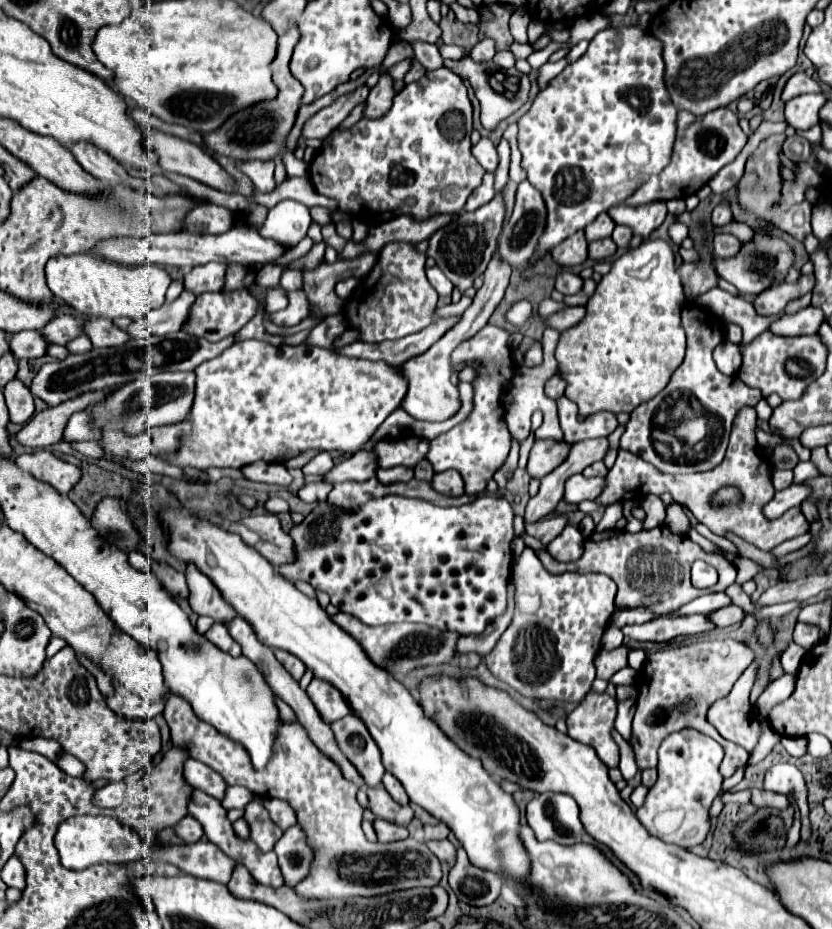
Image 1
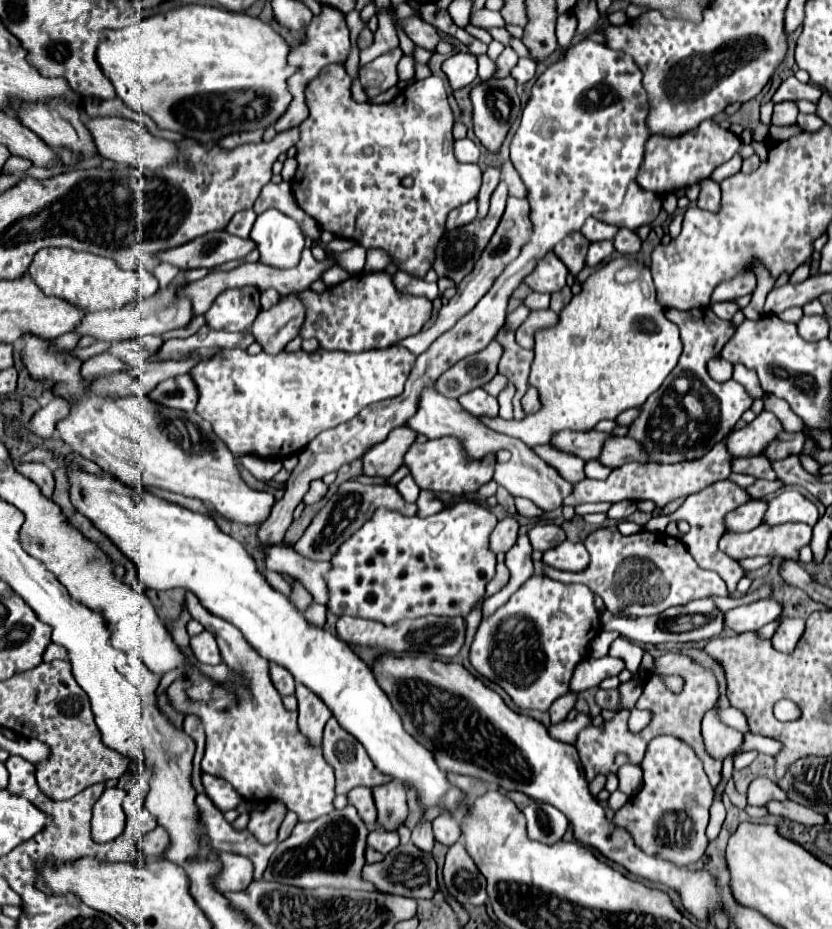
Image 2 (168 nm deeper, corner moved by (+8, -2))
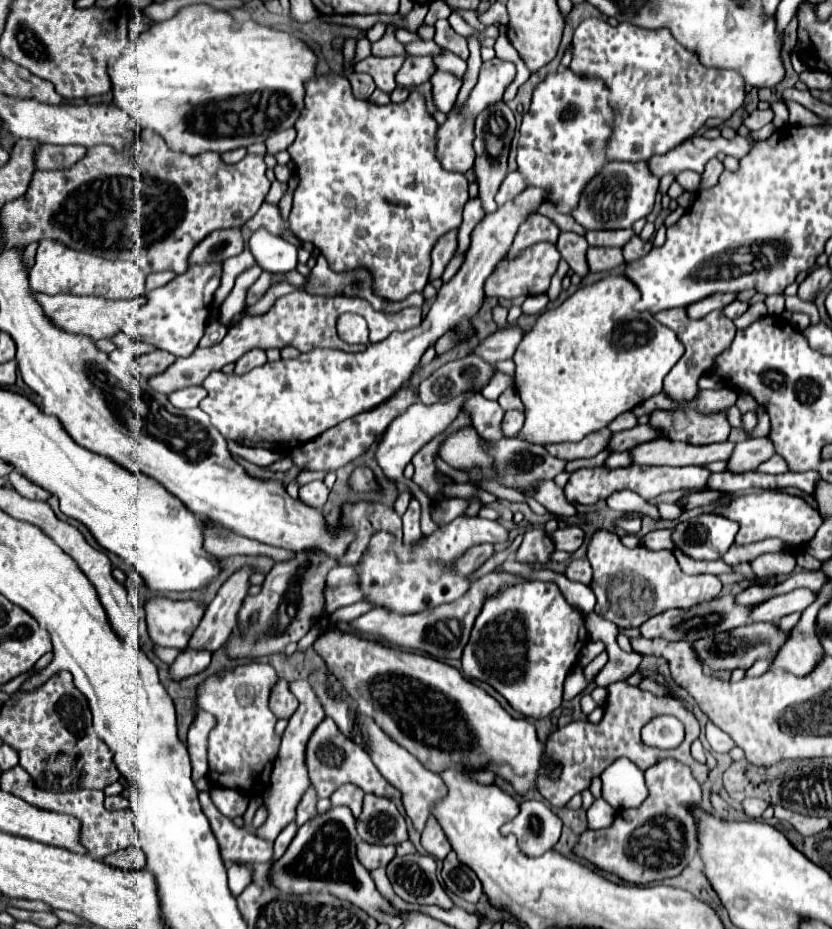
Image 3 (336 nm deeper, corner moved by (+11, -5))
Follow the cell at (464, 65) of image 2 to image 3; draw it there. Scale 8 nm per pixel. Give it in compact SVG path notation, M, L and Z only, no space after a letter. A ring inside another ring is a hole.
M436 71L430 77L432 85L434 85L434 103L442 113L448 113L454 107L456 95L462 87L462 81L450 73L450 71Z

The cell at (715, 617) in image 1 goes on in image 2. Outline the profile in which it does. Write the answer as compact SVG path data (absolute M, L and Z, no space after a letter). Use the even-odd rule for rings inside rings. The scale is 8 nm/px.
M759 600L753 602L749 606L739 606L735 610L729 610L725 614L725 624L735 630L737 634L743 632L751 632L751 630L759 630L761 626L779 620L783 610L783 604L779 604L777 600Z

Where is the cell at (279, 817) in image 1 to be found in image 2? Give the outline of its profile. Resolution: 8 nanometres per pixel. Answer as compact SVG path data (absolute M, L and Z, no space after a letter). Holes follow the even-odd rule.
M287 812L285 820L283 820L281 828L279 828L279 838L277 838L277 840L283 840L283 838L287 838L287 836L293 832L295 824L297 824L297 816L295 816L295 812Z

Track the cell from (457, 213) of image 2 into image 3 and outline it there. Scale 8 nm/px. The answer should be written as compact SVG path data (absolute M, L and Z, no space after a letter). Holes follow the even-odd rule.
M456 229L444 233L444 235L436 241L436 245L434 245L434 249L432 249L432 271L430 271L430 279L436 279L436 277L442 275L446 263L448 263L448 261L452 259L452 255L456 253L456 247L458 247L458 233L456 233Z

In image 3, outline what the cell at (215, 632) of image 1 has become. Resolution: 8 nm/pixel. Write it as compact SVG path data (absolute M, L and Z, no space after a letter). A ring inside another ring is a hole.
M184 649L178 657L176 657L176 661L170 665L170 675L172 675L172 679L184 679L184 677L188 677L188 675L192 675L192 673L200 673L202 669L206 669L208 665L210 665L210 657L212 657L212 653L210 651L206 651L206 649Z

